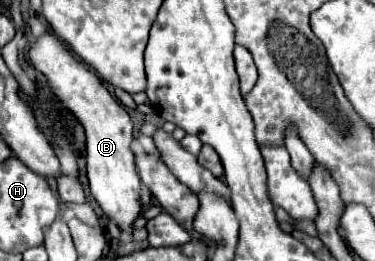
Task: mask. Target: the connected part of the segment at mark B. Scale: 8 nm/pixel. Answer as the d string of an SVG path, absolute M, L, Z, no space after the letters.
M48 32L40 36L30 50L30 62L48 78L58 102L84 124L88 180L92 196L100 204L102 212L120 226L120 230L132 232L134 220L142 212L142 204L140 176L136 172L134 152L130 150L134 138L130 116L126 114L122 104L106 90L100 78L94 72L90 72L84 64L80 64L56 36Z

